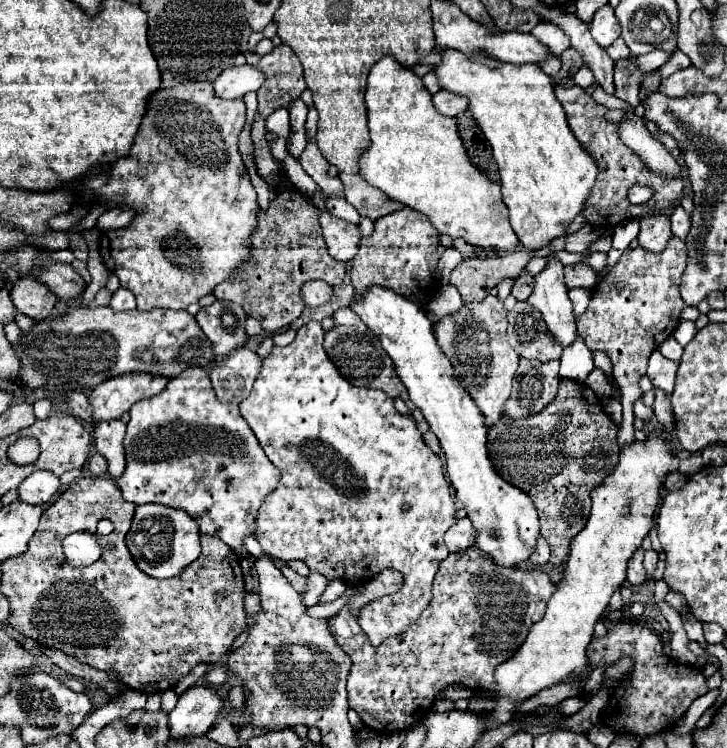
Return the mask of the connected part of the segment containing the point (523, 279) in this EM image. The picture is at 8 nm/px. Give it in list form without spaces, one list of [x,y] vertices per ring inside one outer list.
[[[523,272],[519,278],[515,278],[515,284],[511,288],[511,294],[517,298],[517,300],[527,300],[529,294],[533,290],[533,276]]]

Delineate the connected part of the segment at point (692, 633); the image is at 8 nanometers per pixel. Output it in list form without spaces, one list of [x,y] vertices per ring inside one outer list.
[[[685,612],[681,615],[683,627],[685,628],[687,637],[690,641],[695,641],[700,644],[701,647],[705,648],[707,643],[705,642],[702,623],[691,614],[691,612]]]

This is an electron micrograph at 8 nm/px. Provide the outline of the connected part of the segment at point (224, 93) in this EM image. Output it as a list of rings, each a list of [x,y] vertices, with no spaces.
[[[241,64],[241,66],[231,66],[229,70],[223,70],[213,86],[217,96],[225,100],[235,100],[235,98],[243,98],[251,90],[259,90],[263,80],[265,76],[257,68],[249,64]]]

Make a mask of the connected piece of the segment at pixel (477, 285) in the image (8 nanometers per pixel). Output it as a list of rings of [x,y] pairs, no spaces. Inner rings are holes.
[[[562,236],[553,240],[545,248],[541,250],[535,250],[535,252],[525,252],[525,250],[519,250],[519,252],[509,252],[505,256],[495,256],[495,258],[469,258],[469,260],[463,260],[453,272],[451,272],[451,278],[449,278],[449,284],[453,284],[461,298],[463,298],[463,304],[469,306],[469,304],[477,304],[481,300],[485,300],[489,296],[489,290],[495,288],[501,280],[507,280],[507,278],[515,278],[523,272],[523,268],[529,264],[529,260],[533,258],[545,258],[549,252],[565,250],[566,237]]]

